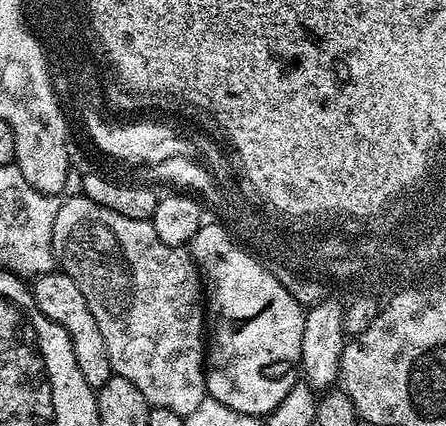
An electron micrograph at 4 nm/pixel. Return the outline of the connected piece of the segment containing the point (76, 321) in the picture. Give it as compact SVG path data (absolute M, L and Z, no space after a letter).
M53 271L35 278L30 288L38 311L61 325L70 335L74 359L78 359L78 371L82 371L82 379L86 379L93 391L103 387L114 375L110 355L106 355L106 342L102 340L102 331L98 331L98 323L94 323L94 315L90 315L90 307L86 299L82 299L78 283L74 283L74 279L70 279L70 275L63 271Z

